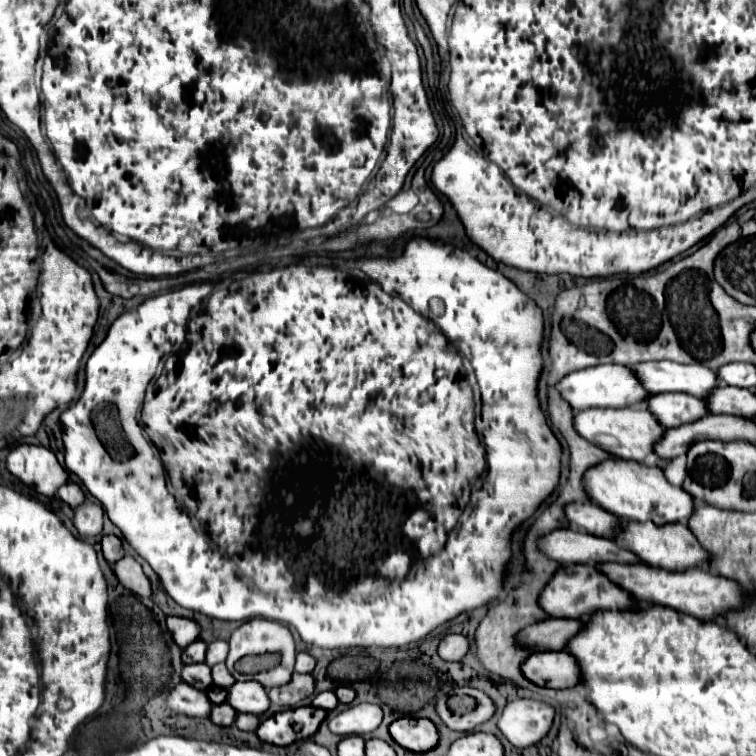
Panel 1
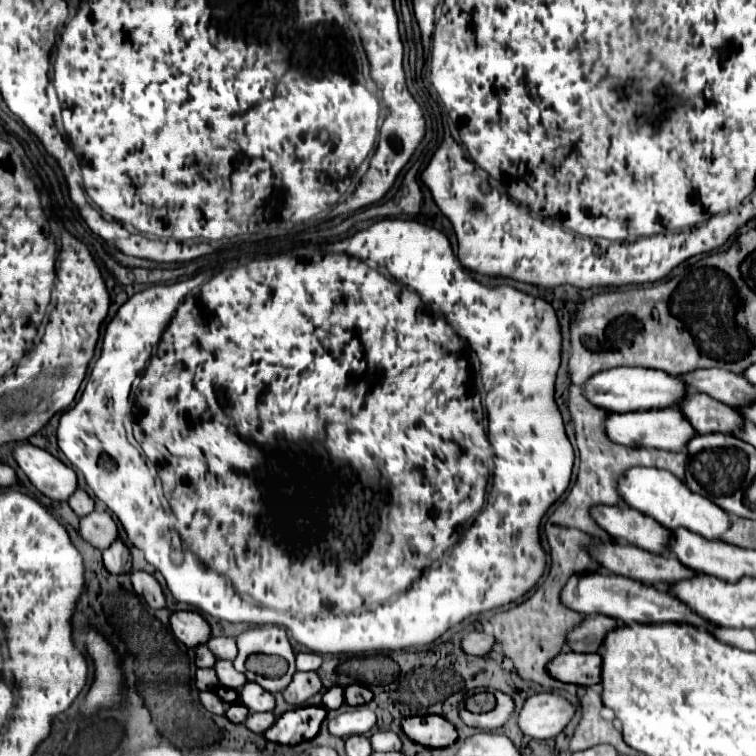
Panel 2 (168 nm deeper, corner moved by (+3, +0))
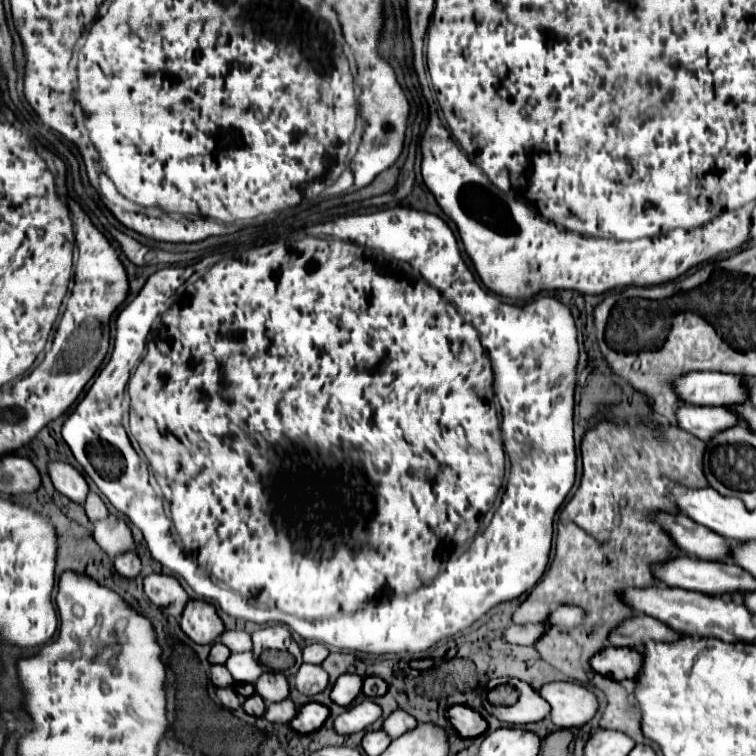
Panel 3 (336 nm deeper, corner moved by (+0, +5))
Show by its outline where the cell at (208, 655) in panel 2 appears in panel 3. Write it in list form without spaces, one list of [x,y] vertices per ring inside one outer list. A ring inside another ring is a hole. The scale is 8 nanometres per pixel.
[[[216,641],[216,643],[212,645],[212,651],[210,651],[208,661],[210,661],[210,663],[224,663],[228,657],[230,657],[230,649],[228,649],[224,643]]]

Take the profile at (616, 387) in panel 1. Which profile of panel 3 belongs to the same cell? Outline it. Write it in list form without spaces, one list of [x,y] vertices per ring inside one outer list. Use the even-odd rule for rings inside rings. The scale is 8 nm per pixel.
[[[690,373],[676,379],[676,393],[682,401],[692,405],[732,405],[732,401],[746,403],[740,377],[734,373]]]

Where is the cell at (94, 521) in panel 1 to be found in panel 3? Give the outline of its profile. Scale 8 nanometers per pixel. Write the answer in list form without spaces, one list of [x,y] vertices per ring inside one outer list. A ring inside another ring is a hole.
[[[108,515],[108,519],[104,519],[104,521],[96,521],[92,535],[94,535],[96,543],[110,557],[116,557],[116,555],[128,553],[128,551],[136,551],[130,527],[114,515]]]

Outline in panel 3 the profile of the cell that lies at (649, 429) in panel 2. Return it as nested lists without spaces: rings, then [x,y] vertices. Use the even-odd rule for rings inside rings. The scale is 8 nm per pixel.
[[[680,405],[676,411],[678,423],[688,433],[700,437],[702,441],[710,441],[720,429],[730,429],[732,425],[740,425],[732,413],[724,407],[700,407],[700,405]]]

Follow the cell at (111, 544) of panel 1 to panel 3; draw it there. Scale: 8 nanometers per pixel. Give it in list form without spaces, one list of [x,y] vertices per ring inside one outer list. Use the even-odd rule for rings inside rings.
[[[122,553],[122,555],[118,555],[116,561],[114,561],[114,567],[116,567],[116,571],[120,575],[124,575],[128,579],[134,579],[142,571],[142,563],[140,563],[136,553]]]

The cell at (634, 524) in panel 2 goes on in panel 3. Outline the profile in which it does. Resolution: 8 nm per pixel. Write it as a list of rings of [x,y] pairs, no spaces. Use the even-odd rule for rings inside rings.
[[[658,515],[658,523],[672,535],[674,543],[688,555],[698,555],[702,559],[728,559],[730,541],[712,533],[712,529],[704,529],[704,525],[696,525],[692,519],[680,515]]]

